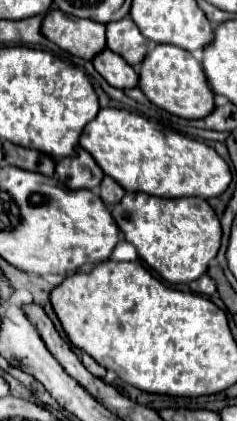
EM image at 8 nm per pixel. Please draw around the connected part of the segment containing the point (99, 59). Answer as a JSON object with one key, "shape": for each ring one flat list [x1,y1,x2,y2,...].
{"shape":[[104,48,100,54,94,56,92,60,96,72,114,88,134,88,138,84,138,74,132,66,128,66,128,62,124,62,124,58,120,58,118,54,112,54,112,50]]}

